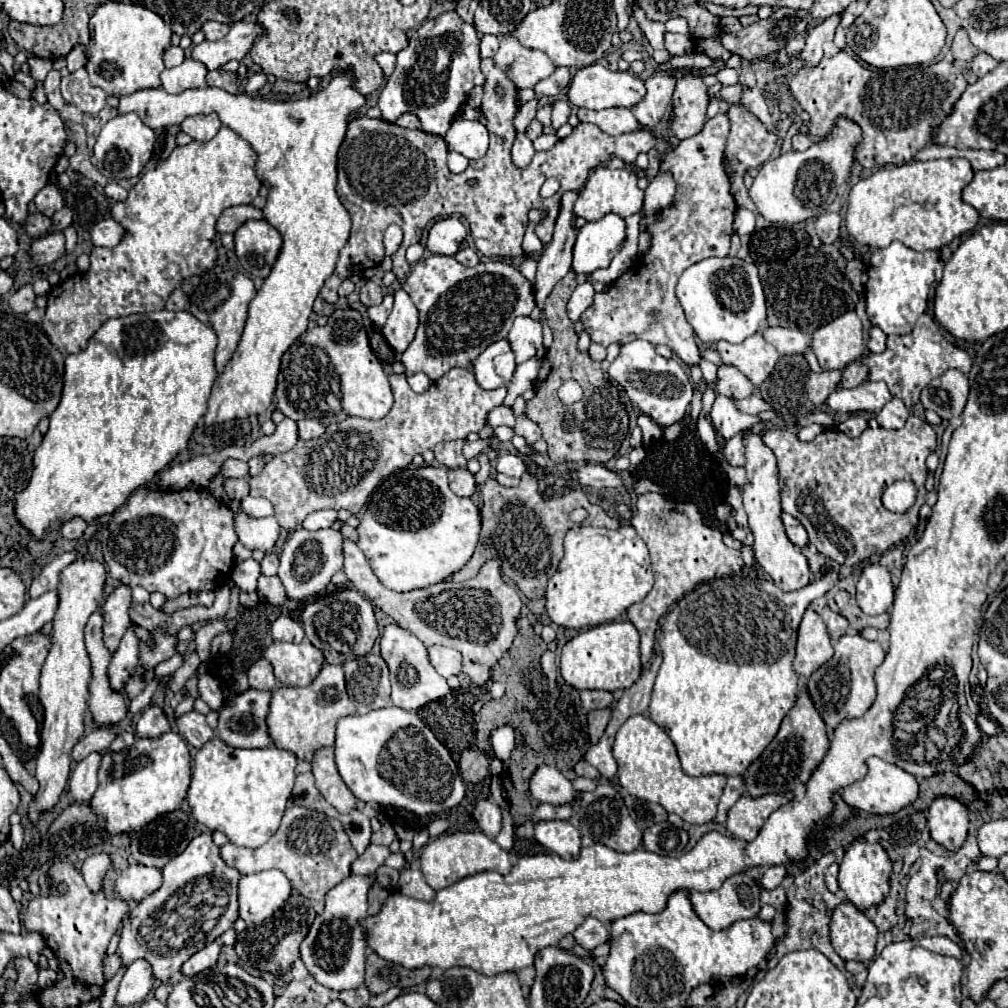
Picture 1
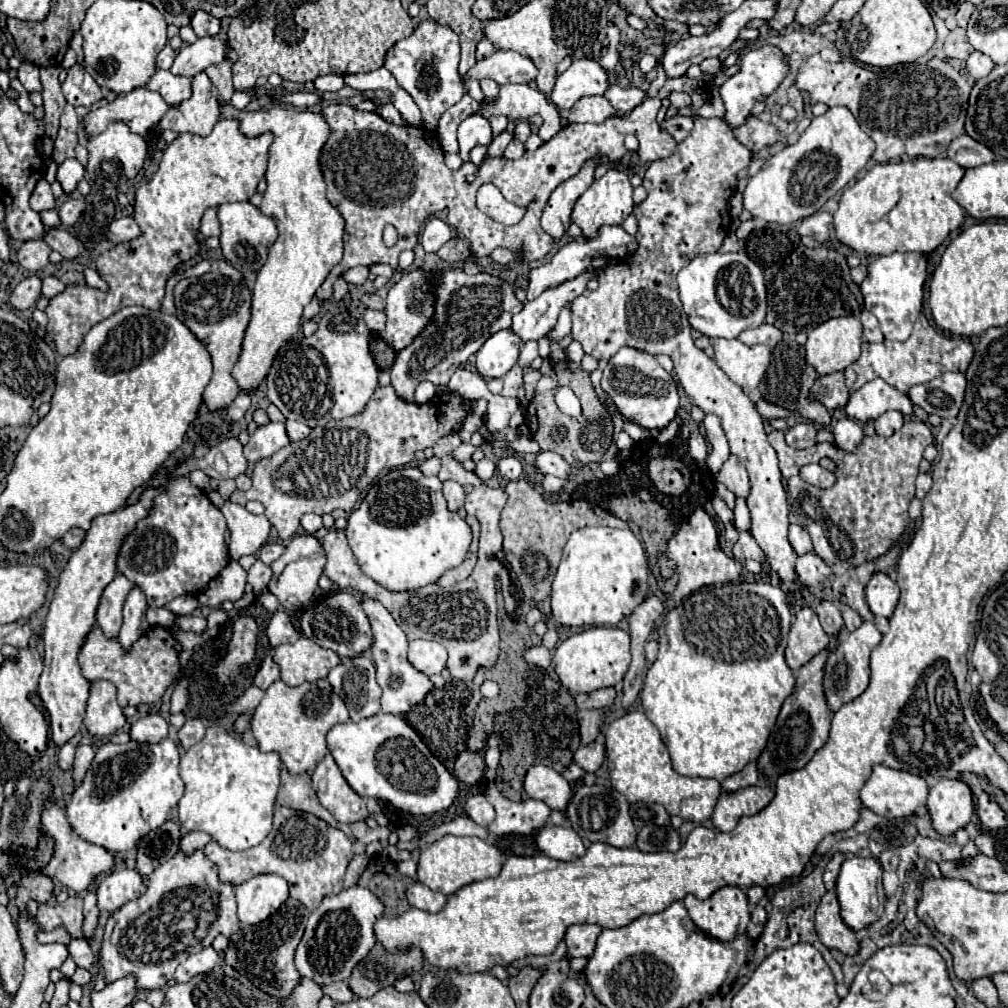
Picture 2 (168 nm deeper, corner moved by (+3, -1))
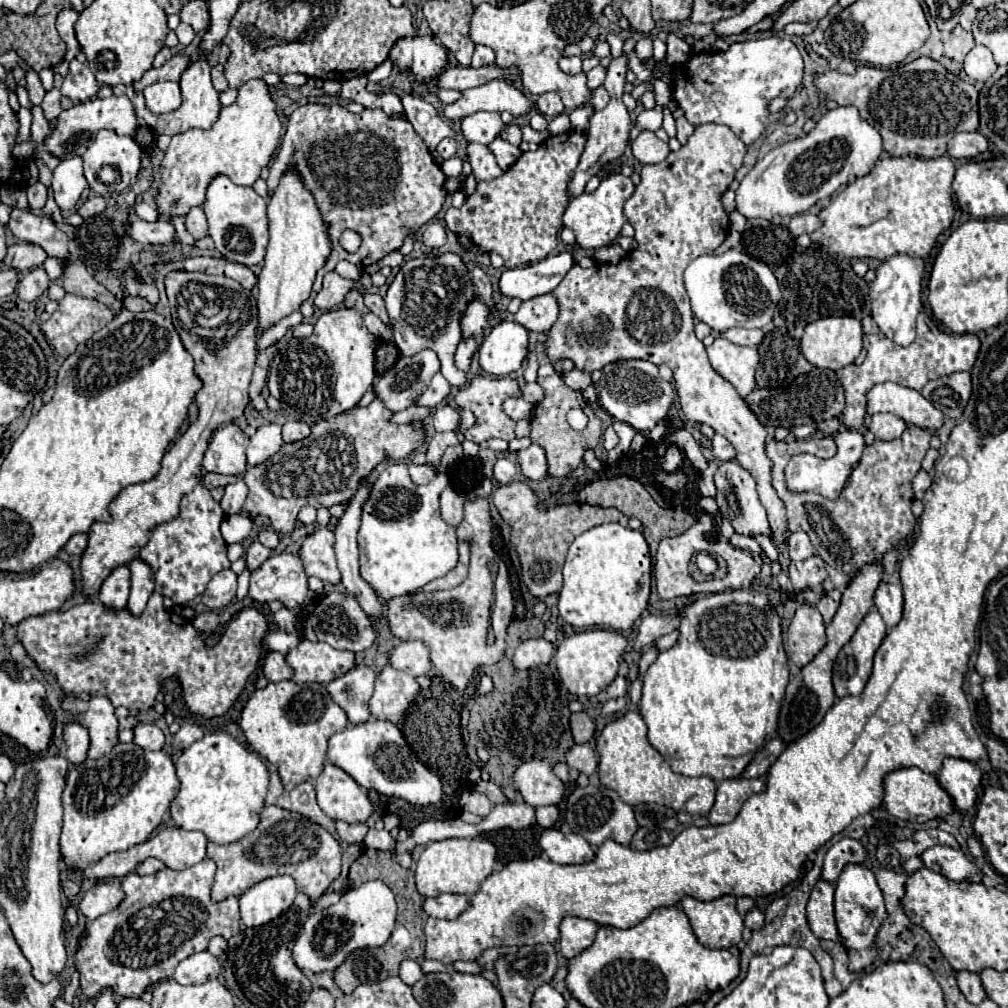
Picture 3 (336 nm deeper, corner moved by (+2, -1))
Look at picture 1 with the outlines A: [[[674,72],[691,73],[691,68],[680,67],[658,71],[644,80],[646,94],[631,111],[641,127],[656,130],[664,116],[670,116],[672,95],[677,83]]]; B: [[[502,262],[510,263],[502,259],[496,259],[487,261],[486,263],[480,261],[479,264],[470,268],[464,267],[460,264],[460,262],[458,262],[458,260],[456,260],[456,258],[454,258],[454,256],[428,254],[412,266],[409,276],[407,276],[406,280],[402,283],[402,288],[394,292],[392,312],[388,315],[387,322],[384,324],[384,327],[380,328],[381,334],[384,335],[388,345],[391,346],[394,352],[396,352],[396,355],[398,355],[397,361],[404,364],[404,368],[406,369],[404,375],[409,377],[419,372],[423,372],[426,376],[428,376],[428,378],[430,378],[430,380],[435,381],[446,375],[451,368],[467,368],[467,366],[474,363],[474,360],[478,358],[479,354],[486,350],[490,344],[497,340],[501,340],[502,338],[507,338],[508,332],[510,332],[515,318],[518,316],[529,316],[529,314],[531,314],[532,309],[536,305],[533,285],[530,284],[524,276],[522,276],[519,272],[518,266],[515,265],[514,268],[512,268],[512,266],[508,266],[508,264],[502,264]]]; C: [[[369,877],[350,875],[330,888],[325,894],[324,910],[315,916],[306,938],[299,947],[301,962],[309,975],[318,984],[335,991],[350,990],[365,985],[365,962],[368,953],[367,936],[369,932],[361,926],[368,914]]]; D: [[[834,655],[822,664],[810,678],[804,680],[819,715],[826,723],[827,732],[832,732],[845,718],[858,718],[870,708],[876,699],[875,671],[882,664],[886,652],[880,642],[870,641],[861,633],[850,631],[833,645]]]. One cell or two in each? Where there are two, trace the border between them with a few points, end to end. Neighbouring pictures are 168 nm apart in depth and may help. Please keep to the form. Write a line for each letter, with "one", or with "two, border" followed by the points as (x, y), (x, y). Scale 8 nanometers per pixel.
A: one
B: two, border (401, 289), (407, 293), (417, 310), (418, 324), (414, 337), (405, 350), (398, 355)
C: one
D: one

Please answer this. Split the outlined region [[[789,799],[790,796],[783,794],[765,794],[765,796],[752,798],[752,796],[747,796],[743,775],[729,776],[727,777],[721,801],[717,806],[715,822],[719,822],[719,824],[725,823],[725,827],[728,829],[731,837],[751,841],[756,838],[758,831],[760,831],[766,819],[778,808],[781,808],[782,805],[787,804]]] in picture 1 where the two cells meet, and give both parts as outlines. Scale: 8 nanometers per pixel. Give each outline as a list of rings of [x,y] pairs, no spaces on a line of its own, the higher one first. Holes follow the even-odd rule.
[[[743,775],[727,777],[721,801],[717,806],[715,822],[719,822],[719,824],[725,823],[728,810],[744,795],[747,795],[747,792]]]
[[[765,794],[765,796],[741,796],[728,810],[725,827],[731,837],[751,841],[773,812],[789,802],[790,796]]]

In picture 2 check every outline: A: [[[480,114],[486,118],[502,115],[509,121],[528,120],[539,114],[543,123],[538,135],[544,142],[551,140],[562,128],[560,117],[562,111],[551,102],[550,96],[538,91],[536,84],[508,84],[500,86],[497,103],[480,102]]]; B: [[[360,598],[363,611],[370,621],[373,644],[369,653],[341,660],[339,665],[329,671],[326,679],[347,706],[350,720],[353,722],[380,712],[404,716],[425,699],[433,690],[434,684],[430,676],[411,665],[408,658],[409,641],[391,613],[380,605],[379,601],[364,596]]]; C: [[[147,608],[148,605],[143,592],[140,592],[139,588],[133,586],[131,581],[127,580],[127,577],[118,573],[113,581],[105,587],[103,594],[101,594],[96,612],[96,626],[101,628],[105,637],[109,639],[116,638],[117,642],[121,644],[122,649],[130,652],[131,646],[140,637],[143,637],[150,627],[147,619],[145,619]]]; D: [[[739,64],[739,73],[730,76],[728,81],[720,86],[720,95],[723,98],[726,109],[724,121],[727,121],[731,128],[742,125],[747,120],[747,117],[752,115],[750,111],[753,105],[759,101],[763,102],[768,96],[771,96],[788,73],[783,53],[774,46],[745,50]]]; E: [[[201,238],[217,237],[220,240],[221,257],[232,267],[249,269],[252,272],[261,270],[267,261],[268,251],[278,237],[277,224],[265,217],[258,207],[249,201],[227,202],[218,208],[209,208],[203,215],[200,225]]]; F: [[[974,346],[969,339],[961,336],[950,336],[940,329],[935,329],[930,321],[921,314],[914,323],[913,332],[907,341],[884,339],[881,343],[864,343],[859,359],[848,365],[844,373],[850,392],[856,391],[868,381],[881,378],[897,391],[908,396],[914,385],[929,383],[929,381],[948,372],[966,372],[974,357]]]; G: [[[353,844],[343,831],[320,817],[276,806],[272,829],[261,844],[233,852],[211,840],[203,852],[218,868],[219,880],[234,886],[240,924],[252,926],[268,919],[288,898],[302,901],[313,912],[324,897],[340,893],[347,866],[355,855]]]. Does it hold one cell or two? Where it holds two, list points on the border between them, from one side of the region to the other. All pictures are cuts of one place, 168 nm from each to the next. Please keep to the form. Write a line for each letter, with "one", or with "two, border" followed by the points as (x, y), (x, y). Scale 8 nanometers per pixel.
A: one
B: two, border (369, 653), (375, 668), (376, 682), (382, 691), (379, 699), (381, 711)
C: two, border (133, 586), (124, 600), (121, 612), (122, 623), (117, 637)
D: one
E: two, border (217, 208), (216, 212), (220, 223), (219, 237)
F: one
G: two, border (234, 886), (254, 874), (270, 872), (278, 874), (285, 879), (290, 897)

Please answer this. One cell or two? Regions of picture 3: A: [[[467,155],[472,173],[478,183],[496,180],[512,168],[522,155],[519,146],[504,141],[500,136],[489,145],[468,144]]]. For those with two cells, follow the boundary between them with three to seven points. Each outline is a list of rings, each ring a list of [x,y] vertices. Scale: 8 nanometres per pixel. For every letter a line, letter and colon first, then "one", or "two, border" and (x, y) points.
A: two, border (487, 145), (496, 163), (504, 171)

